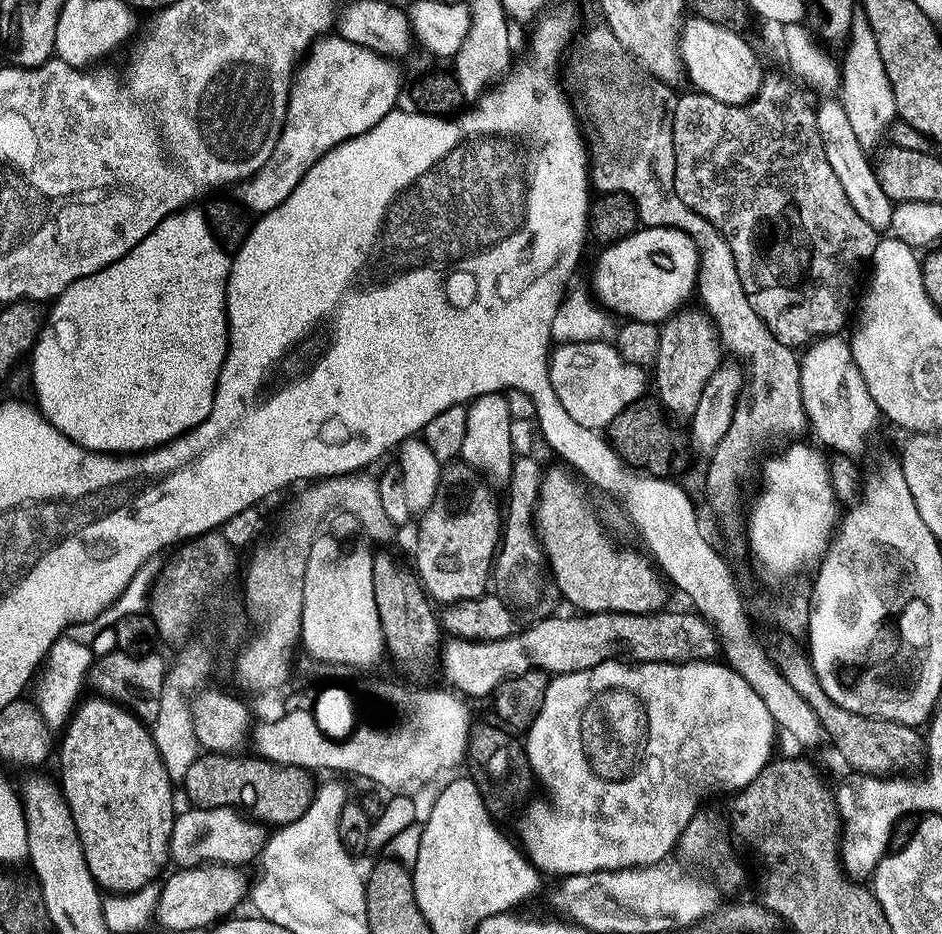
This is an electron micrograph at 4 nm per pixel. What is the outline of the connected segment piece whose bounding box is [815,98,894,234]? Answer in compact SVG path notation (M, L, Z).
M824 98L821 104L815 105L816 125L818 134L822 138L822 150L826 150L826 158L834 174L838 174L838 182L842 182L842 190L846 190L846 198L850 198L850 206L858 210L858 215L874 229L877 234L884 234L892 227L893 203L882 190L876 177L876 170L869 160L869 153L858 142L854 129L846 119L846 110L841 106L839 99Z

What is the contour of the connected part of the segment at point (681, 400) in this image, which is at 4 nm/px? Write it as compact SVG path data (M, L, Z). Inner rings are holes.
M681 310L669 320L663 321L658 354L654 361L656 392L661 402L674 415L684 418L694 414L698 398L702 398L702 390L706 390L706 382L710 382L714 370L722 363L722 345L712 317L704 310L688 311Z

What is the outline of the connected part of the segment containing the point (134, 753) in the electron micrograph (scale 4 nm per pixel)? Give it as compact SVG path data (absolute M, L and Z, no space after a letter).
M107 698L92 699L96 700L85 699L75 705L76 713L64 728L64 737L60 740L58 783L70 806L92 879L108 894L138 892L140 888L153 883L156 875L163 870L164 863L167 865L170 860L168 843L172 837L174 819L174 782L166 774L166 766L162 766L162 758L149 725L125 705Z

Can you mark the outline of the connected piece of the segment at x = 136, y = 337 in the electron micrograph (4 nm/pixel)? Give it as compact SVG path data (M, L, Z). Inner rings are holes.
M189 206L167 216L163 222L122 259L98 270L92 276L78 278L51 305L52 313L43 321L36 346L30 353L32 360L32 384L36 387L36 400L40 413L57 428L63 436L70 438L78 446L91 452L109 454L139 454L149 452L151 448L160 448L171 440L189 432L201 424L214 406L214 390L218 386L218 374L222 362L228 353L228 311L226 310L226 290L228 289L229 253L221 248L212 237L212 231L203 211L199 207Z

